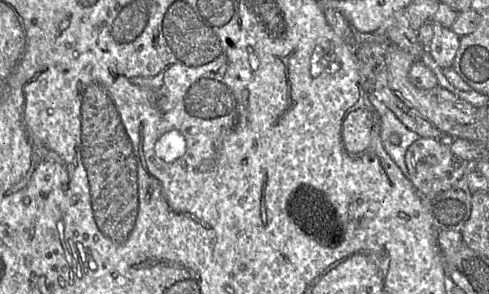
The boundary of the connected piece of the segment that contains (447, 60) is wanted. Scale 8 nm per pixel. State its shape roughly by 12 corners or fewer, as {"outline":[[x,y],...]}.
{"outline":[[432,24],[426,48],[443,69],[452,67],[460,39],[451,28]]}

